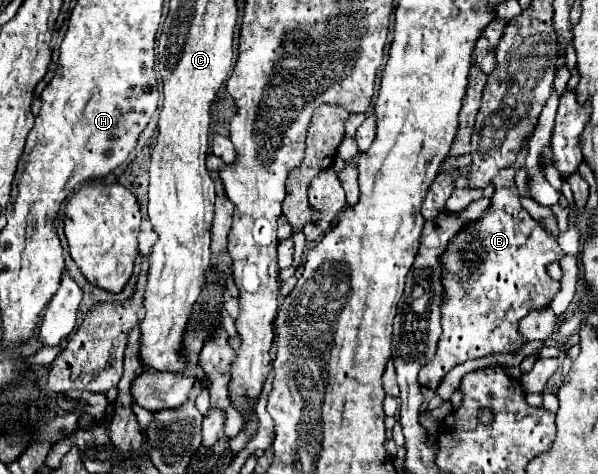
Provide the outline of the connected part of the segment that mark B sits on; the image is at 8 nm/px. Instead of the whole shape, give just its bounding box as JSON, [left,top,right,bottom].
[418,141,562,391]

